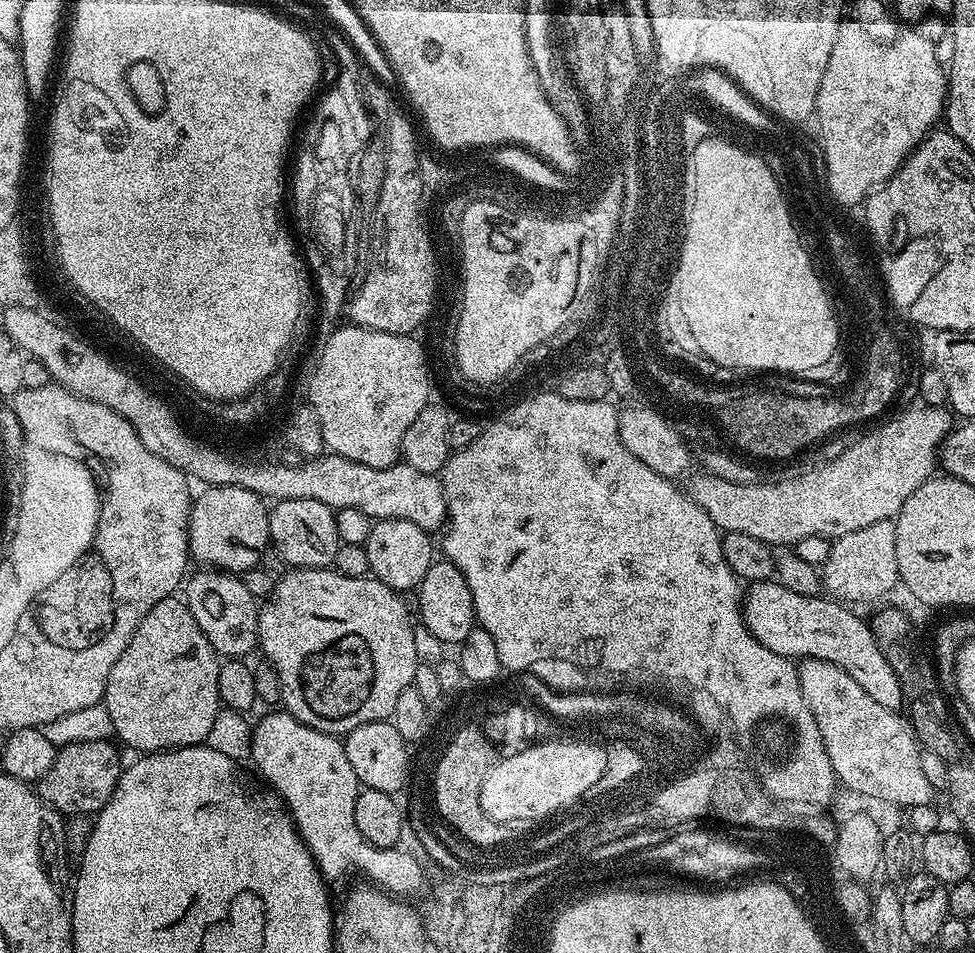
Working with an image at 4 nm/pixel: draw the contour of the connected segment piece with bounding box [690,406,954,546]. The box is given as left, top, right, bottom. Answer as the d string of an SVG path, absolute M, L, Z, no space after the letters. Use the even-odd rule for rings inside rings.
M919 407L912 408L893 420L885 419L884 431L864 440L864 444L856 445L847 456L841 456L836 464L824 468L823 472L812 475L801 472L786 480L755 484L726 482L720 477L701 475L691 481L690 495L706 514L710 514L717 528L724 532L750 534L750 538L758 538L769 546L795 546L799 540L811 536L845 536L854 530L862 530L862 526L870 526L870 522L892 520L906 502L906 498L910 498L910 494L914 494L914 490L918 490L918 486L926 483L937 471L940 450L954 427L953 417L944 408Z

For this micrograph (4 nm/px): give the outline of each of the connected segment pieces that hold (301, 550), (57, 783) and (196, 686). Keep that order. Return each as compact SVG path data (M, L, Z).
M310 498L277 500L268 517L268 537L278 555L292 568L326 568L334 562L341 544L336 513L322 502Z
M111 739L98 742L74 742L59 749L54 766L38 782L38 795L51 808L69 816L92 816L100 813L110 802L120 781L122 763Z
M175 595L162 598L138 622L138 630L126 642L126 650L122 650L106 678L102 703L112 719L115 739L128 748L137 748L140 754L205 743L210 725L222 711L218 694L220 665L183 599Z

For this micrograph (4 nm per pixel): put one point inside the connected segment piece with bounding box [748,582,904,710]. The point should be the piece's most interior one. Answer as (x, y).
(815, 627)

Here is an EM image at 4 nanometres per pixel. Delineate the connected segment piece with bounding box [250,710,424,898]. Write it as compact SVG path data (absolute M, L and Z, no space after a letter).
M268 710L264 717L252 728L252 755L251 763L256 763L256 768L265 776L267 787L271 788L281 800L284 801L284 807L288 809L288 813L292 815L292 821L296 824L296 833L302 838L304 845L310 850L310 854L314 858L317 868L320 869L321 876L325 881L340 880L347 872L357 872L365 881L371 882L379 889L383 889L387 893L395 894L400 898L412 898L416 891L424 884L424 868L411 856L408 852L403 852L403 847L393 846L391 848L380 848L377 844L372 844L366 838L362 838L362 830L358 830L358 822L354 822L354 802L358 798L358 794L362 791L360 780L354 774L354 769L350 766L350 762L346 758L346 750L344 749L344 741L339 736L332 736L329 732L322 730L314 730L310 726L306 726L302 722L298 722L298 718L294 718L283 710Z

